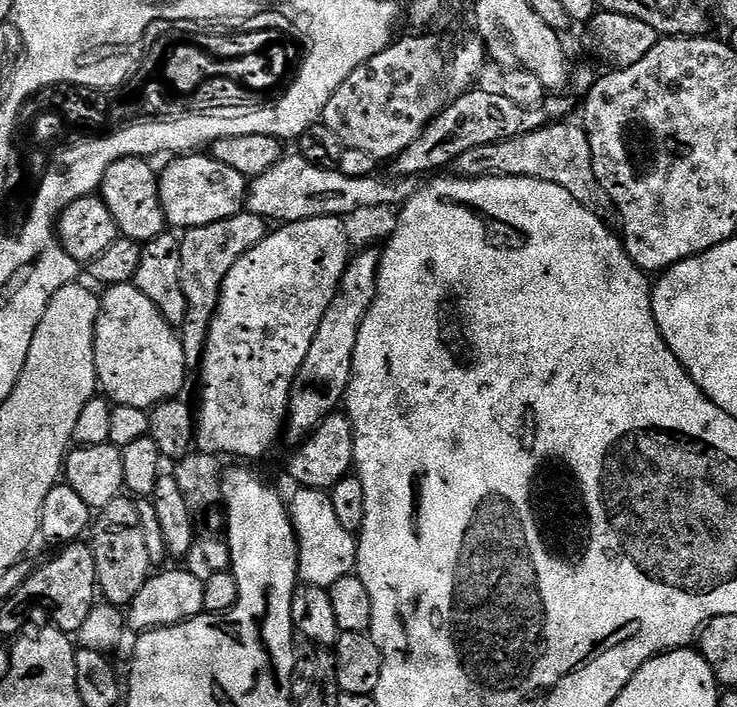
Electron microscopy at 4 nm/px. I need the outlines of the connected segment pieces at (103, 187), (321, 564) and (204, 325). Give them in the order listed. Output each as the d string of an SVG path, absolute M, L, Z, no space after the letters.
M124 154L108 167L98 189L100 199L106 202L106 210L114 214L117 233L136 240L141 246L166 231L166 219L158 194L158 172L144 159L140 154Z
M313 488L295 489L295 494L289 499L289 516L295 527L299 542L299 579L308 585L328 588L342 577L355 571L357 540L355 535L343 529L335 515L331 495L328 492L316 491Z
M245 210L222 222L210 222L206 226L187 229L180 236L182 294L186 294L188 313L178 331L188 365L199 365L204 359L208 327L212 325L212 316L216 313L226 274L230 274L234 262L238 262L238 258L242 258L246 250L258 246L258 242L262 242L262 238L267 236L269 231L269 225L262 217Z

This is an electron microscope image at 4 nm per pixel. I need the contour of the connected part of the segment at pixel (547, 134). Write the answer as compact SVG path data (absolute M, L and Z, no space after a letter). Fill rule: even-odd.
M549 122L543 128L522 134L518 138L499 140L486 146L478 146L474 150L466 150L466 154L454 161L454 168L461 177L474 176L525 176L538 178L542 182L554 182L578 198L586 210L590 210L601 220L613 219L614 209L610 194L598 182L598 174L594 174L590 142L588 135L579 123ZM611 218L611 219L610 219Z

